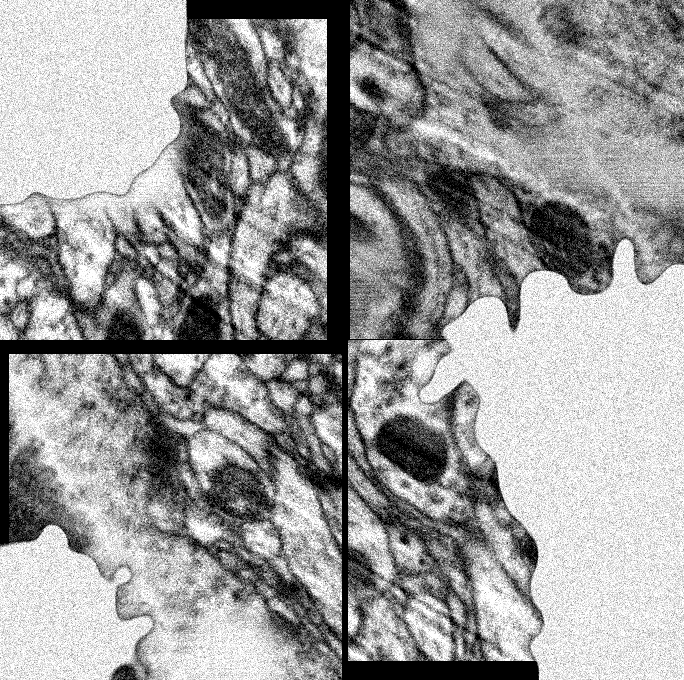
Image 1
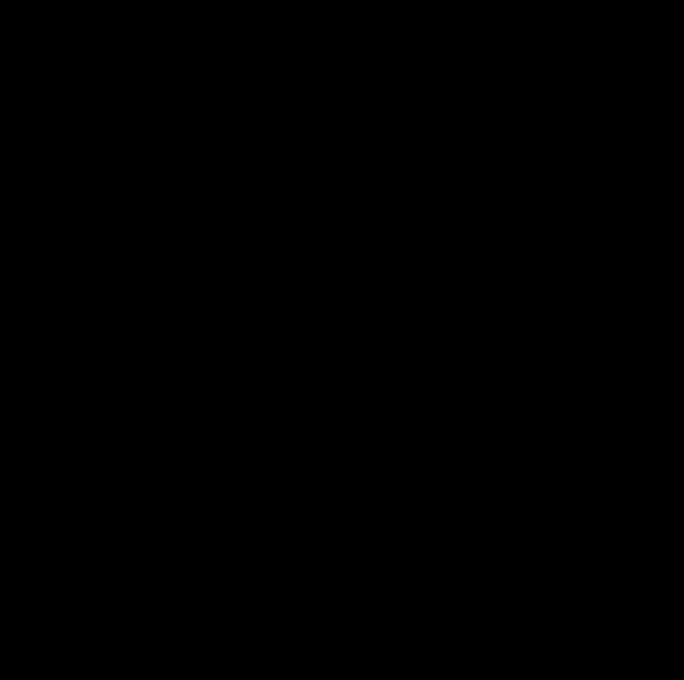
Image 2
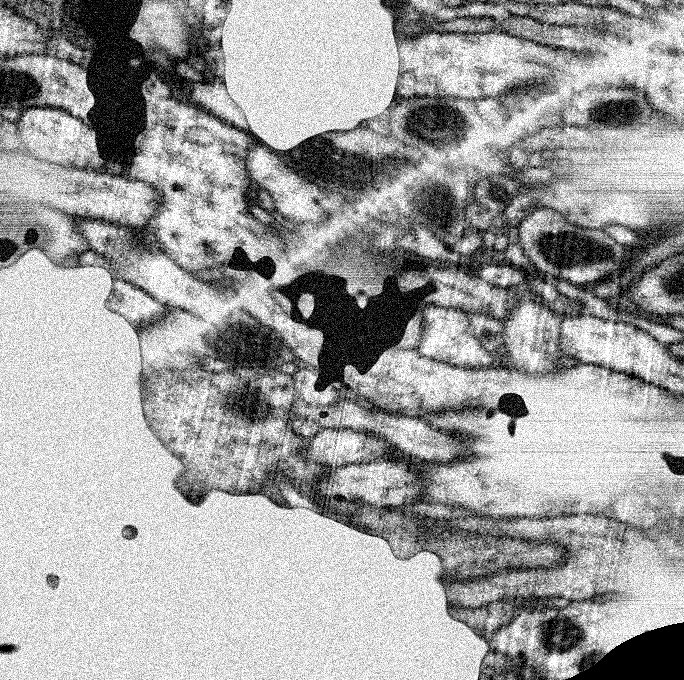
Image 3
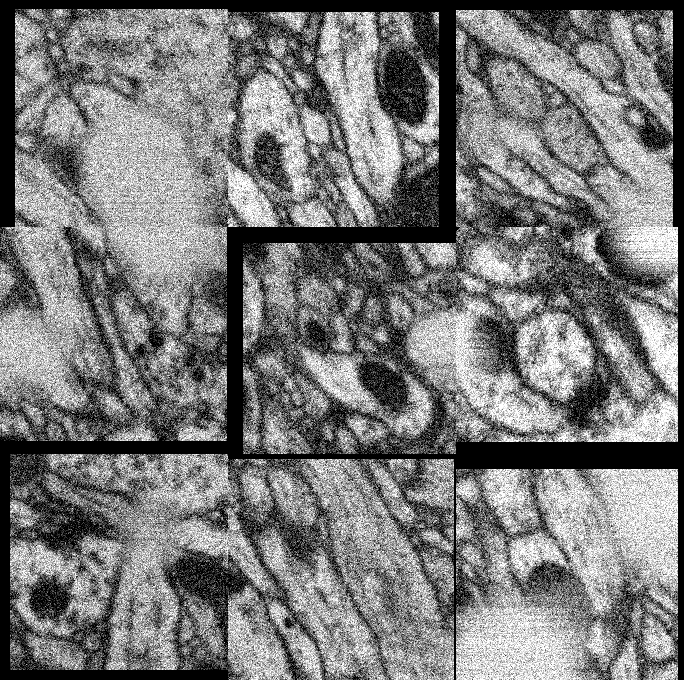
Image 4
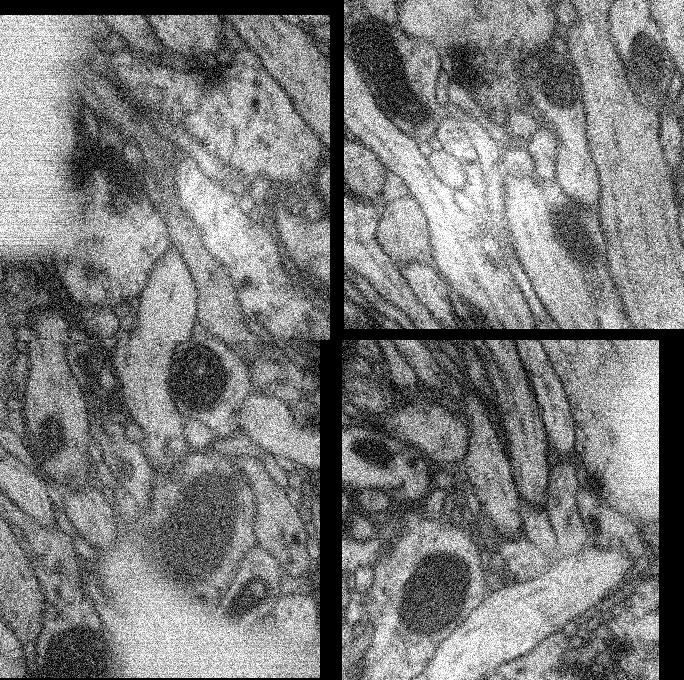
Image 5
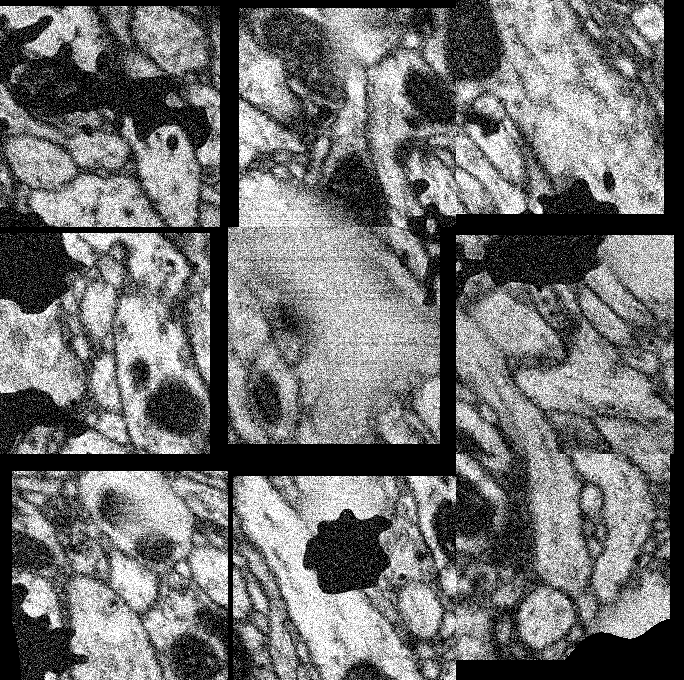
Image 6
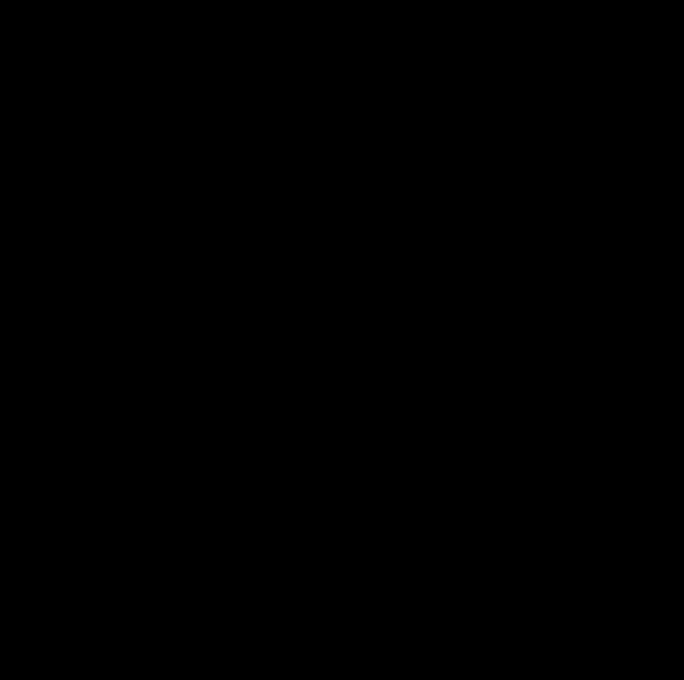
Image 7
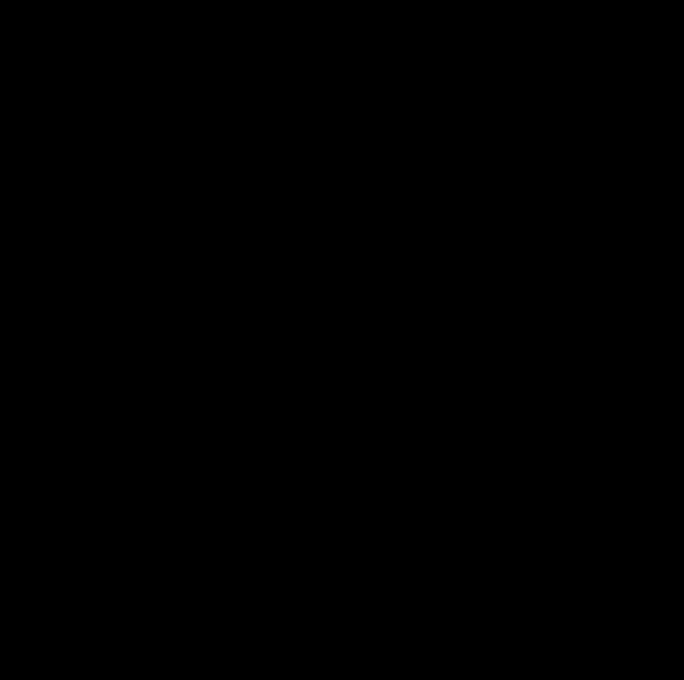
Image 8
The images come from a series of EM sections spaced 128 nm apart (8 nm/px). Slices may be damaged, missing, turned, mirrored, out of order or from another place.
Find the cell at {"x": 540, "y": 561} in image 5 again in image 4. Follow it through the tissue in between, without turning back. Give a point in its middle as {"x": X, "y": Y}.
{"x": 82, "y": 433}

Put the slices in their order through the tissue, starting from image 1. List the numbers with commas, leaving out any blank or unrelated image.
1, 6, 3, 4, 5

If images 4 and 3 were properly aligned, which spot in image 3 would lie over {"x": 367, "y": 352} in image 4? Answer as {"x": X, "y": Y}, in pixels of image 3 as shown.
{"x": 514, "y": 240}

